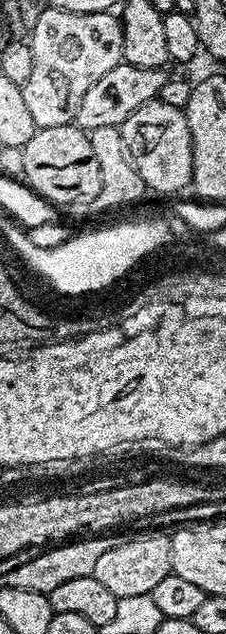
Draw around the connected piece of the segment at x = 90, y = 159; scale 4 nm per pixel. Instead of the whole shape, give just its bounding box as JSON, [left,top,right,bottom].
[23,124,101,208]

